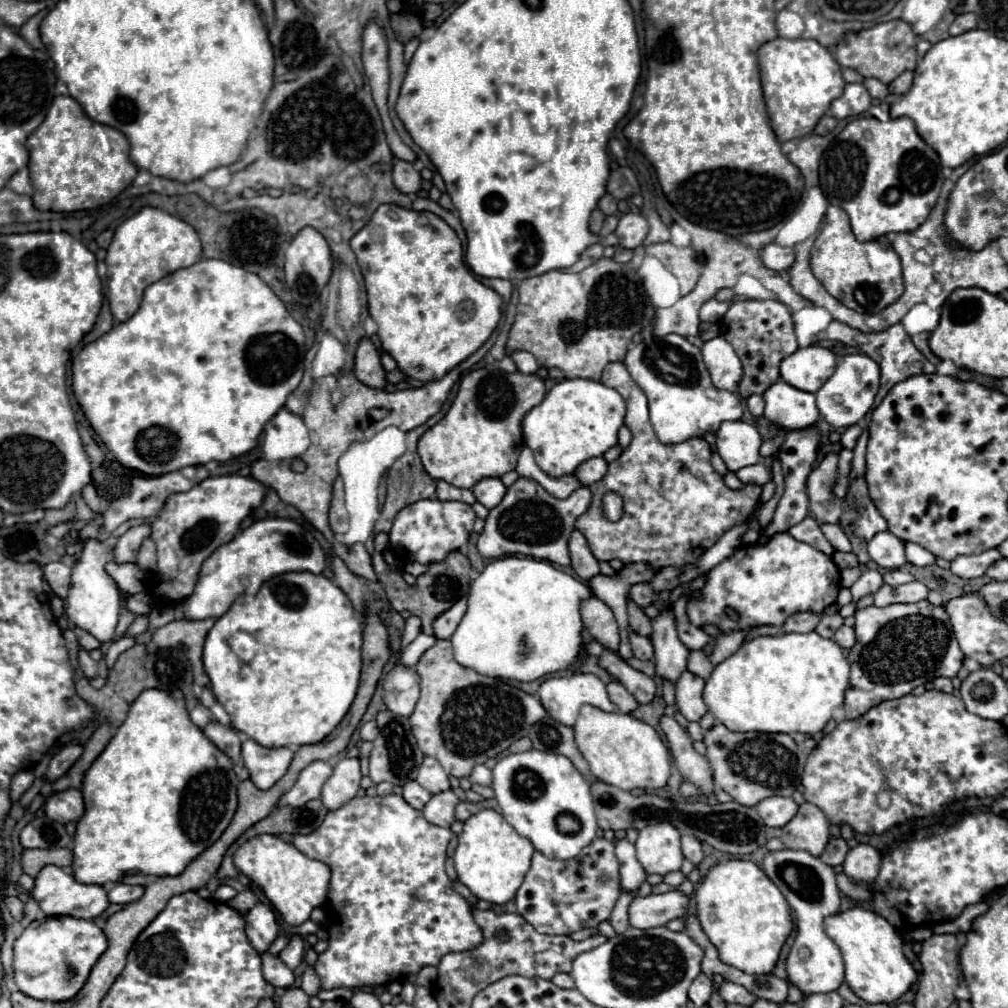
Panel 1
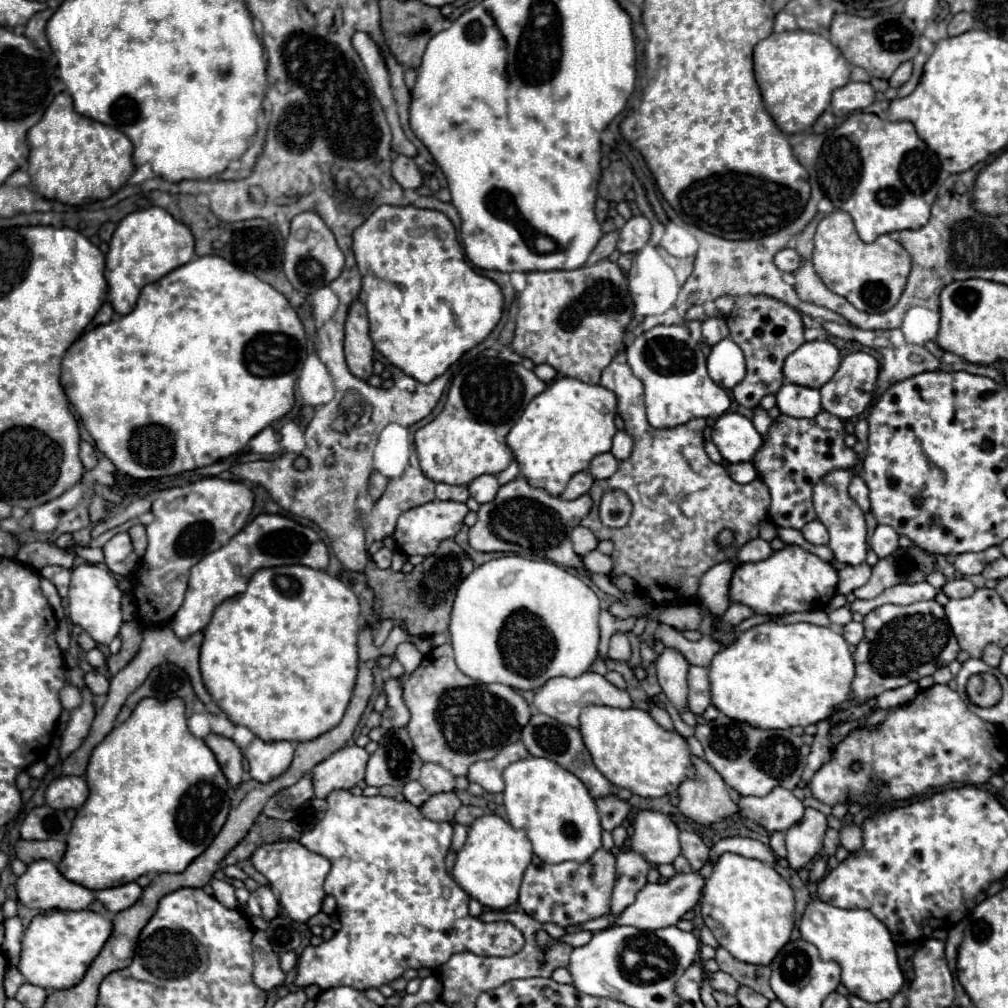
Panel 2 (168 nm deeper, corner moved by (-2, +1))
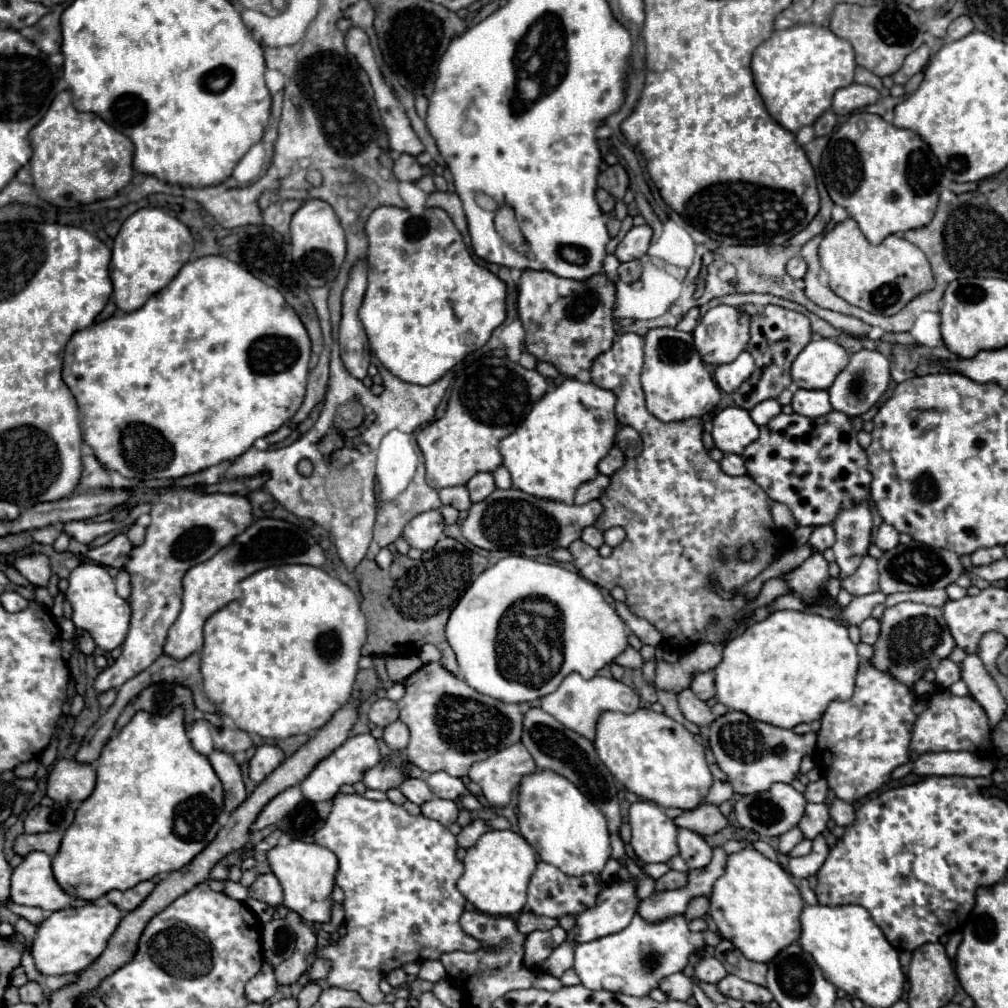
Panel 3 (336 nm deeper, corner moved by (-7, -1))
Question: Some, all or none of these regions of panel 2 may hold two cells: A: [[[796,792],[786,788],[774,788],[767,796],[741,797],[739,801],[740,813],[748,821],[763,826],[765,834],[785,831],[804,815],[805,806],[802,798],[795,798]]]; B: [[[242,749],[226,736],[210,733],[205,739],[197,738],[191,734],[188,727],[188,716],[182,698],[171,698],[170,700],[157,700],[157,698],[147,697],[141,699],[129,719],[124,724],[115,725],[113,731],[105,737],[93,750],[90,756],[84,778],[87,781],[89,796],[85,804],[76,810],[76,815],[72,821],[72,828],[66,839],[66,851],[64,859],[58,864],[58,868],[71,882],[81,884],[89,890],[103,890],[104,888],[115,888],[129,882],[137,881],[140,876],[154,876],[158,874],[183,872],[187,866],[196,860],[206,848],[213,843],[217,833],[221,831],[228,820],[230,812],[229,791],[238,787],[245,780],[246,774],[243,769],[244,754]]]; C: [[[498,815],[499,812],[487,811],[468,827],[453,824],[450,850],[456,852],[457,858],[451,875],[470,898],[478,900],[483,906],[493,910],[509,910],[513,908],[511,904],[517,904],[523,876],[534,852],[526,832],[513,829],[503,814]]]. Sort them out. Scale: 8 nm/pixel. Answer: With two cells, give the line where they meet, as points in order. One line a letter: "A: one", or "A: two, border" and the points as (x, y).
A: one
B: two, border (204, 739), (203, 741), (211, 750), (220, 769), (232, 787)
C: two, border (468, 827), (463, 845), (456, 852)

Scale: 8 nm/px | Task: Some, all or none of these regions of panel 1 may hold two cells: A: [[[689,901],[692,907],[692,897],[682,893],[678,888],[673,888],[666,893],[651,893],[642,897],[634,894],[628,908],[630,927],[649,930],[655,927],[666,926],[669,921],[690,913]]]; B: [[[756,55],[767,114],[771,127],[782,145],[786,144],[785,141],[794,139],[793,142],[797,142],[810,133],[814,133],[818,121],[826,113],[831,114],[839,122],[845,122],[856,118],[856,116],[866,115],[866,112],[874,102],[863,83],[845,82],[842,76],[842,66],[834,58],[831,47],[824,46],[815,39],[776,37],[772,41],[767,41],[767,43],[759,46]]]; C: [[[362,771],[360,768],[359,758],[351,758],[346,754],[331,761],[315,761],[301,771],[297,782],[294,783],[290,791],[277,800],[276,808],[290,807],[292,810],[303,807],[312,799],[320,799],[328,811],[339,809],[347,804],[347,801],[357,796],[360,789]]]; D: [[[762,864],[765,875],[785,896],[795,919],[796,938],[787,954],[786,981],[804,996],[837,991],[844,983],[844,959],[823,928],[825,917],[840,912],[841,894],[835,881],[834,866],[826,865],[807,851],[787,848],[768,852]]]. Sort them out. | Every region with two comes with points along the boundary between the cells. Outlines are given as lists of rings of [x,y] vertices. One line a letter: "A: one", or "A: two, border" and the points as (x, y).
A: one
B: two, border (846, 83), (842, 93), (830, 103), (829, 112)
C: two, border (331, 762), (332, 770), (322, 785), (320, 798)
D: one

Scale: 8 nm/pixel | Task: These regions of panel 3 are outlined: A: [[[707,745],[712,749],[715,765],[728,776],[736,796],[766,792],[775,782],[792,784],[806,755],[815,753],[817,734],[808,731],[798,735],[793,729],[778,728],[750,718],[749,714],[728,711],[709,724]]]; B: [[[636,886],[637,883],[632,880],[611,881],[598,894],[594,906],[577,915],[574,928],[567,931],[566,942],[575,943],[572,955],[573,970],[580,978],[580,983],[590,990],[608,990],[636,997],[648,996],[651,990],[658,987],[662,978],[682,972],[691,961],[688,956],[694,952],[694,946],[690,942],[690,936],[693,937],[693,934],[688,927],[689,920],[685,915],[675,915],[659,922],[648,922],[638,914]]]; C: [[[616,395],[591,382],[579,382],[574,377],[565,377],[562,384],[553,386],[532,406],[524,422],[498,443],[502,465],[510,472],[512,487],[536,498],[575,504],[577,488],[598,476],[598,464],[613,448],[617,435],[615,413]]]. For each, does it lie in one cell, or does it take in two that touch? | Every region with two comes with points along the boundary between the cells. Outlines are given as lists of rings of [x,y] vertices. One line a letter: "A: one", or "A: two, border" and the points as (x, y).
A: one
B: two, border (636, 910), (629, 922), (618, 931), (575, 945)
C: one

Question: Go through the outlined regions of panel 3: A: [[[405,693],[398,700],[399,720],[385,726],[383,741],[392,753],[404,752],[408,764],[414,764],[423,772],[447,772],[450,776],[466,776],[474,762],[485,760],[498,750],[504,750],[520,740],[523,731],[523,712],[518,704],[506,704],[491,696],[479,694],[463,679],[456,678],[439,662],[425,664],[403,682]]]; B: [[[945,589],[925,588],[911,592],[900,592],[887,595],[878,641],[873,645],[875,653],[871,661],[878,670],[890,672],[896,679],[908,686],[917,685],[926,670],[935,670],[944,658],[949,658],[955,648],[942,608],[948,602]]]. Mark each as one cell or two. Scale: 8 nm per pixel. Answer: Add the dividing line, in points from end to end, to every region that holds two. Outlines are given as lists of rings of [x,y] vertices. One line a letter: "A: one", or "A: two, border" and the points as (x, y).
A: two, border (399, 720), (406, 726), (409, 732), (409, 740), (404, 751)
B: two, border (886, 608), (904, 600), (928, 603), (941, 608)

